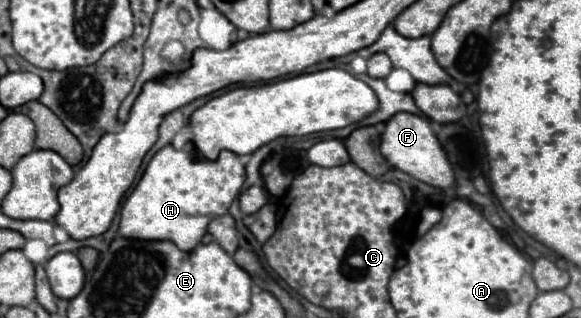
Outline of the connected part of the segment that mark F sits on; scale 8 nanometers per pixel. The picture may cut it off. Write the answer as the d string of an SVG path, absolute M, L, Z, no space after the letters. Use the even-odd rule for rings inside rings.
M395 114L387 122L385 132L381 134L379 148L391 166L407 172L409 176L413 176L429 186L435 186L441 190L457 186L457 180L455 180L455 174L447 160L447 154L443 152L437 136L433 134L427 118L421 118L417 114Z

